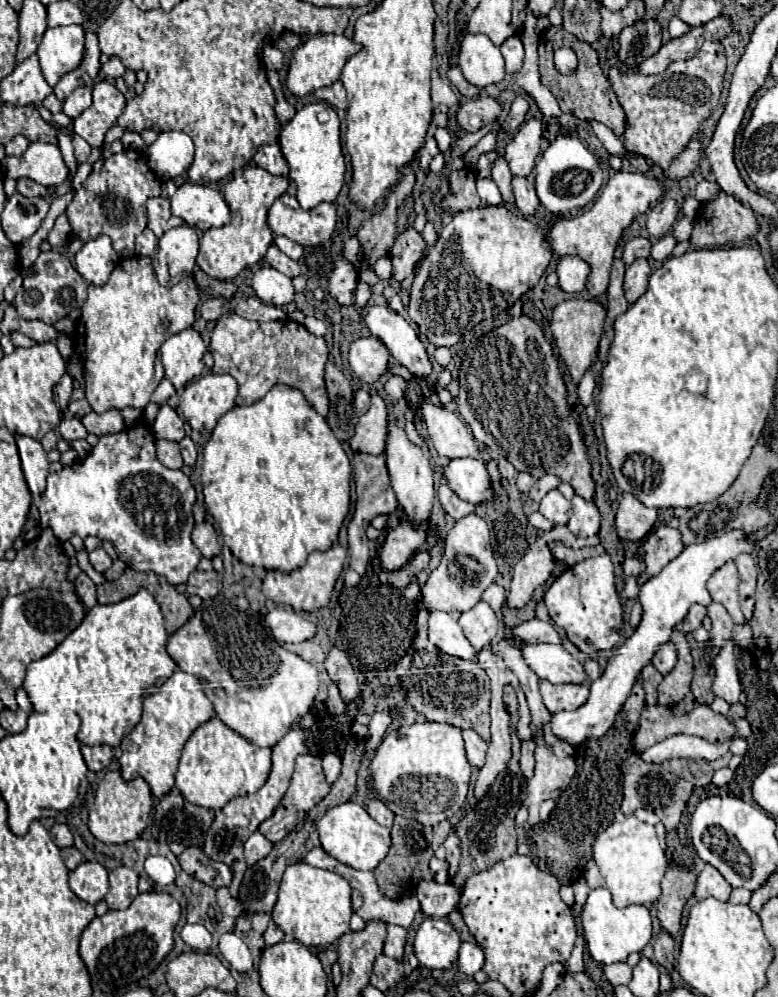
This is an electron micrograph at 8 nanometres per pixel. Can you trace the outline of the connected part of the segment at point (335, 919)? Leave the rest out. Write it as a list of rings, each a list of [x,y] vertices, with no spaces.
[[[306,863],[288,865],[278,891],[278,901],[272,911],[274,923],[286,933],[286,939],[296,939],[302,945],[330,945],[350,931],[348,921],[352,917],[350,885],[338,873],[316,869]]]

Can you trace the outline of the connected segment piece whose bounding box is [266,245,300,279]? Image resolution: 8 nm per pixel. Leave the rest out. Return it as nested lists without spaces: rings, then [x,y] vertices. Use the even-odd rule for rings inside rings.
[[[272,245],[272,247],[268,249],[268,253],[266,253],[266,263],[272,265],[274,269],[278,269],[280,273],[288,275],[290,279],[300,275],[300,267],[298,267],[298,263],[292,261],[288,255],[284,255],[276,245]]]

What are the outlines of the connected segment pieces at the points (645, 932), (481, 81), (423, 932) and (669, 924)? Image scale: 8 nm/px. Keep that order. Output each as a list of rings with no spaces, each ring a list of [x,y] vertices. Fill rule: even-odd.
[[[598,887],[588,895],[588,901],[582,911],[584,939],[588,945],[588,953],[594,961],[602,965],[610,965],[616,961],[626,961],[630,953],[642,951],[652,939],[652,919],[650,911],[644,905],[630,905],[626,909],[618,909],[612,903],[612,895],[606,887]]]
[[[466,33],[460,45],[458,67],[468,83],[486,87],[504,79],[504,57],[500,49],[482,33]]]
[[[426,917],[414,941],[418,961],[428,969],[452,969],[458,963],[458,949],[462,941],[448,919]]]
[[[670,865],[662,879],[662,895],[656,901],[656,909],[658,909],[658,919],[662,929],[672,937],[680,931],[682,909],[686,901],[694,895],[696,875],[698,875],[696,869],[684,871],[678,865]]]

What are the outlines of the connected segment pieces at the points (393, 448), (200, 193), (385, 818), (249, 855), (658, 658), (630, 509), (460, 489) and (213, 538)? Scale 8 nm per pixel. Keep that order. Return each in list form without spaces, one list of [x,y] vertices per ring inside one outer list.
[[[388,421],[388,441],[386,441],[386,455],[388,455],[388,473],[392,481],[392,489],[396,493],[398,503],[402,505],[404,513],[408,515],[408,521],[412,525],[426,525],[432,513],[434,503],[434,471],[430,467],[428,457],[424,457],[422,449],[412,445],[404,433],[394,421]]]
[[[184,183],[170,197],[170,203],[172,215],[184,219],[190,227],[200,231],[222,227],[230,221],[230,209],[222,193],[206,185]]]
[[[372,799],[370,805],[368,805],[368,813],[374,821],[378,821],[380,825],[384,827],[392,827],[392,821],[394,821],[394,813],[380,801],[380,799]]]
[[[260,831],[252,833],[248,837],[248,841],[244,843],[244,857],[248,867],[252,867],[256,861],[264,859],[270,851],[272,851],[272,843]]]
[[[672,641],[660,645],[660,649],[656,651],[654,659],[652,659],[652,665],[662,673],[662,675],[668,675],[674,665],[676,665],[676,647]]]
[[[622,493],[618,499],[618,509],[616,509],[616,531],[620,539],[638,541],[650,533],[656,517],[658,517],[656,509],[644,507],[630,493]]]
[[[452,459],[442,473],[452,491],[472,505],[492,503],[498,499],[482,459]]]
[[[204,521],[204,523],[196,525],[194,527],[194,533],[192,533],[192,541],[194,541],[194,545],[200,549],[200,553],[206,559],[212,559],[212,557],[220,555],[218,535],[216,535],[216,529],[212,527],[212,523]]]

